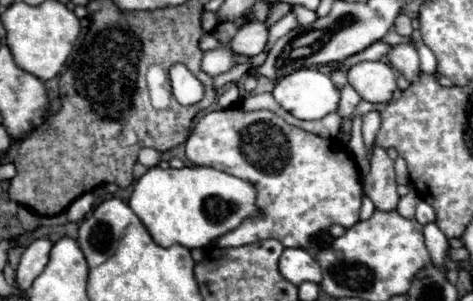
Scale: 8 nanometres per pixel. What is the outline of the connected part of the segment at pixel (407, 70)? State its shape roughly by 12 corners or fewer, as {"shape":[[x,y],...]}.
{"shape":[[412,44],[394,46],[392,66],[408,82],[418,78],[418,52]]}

